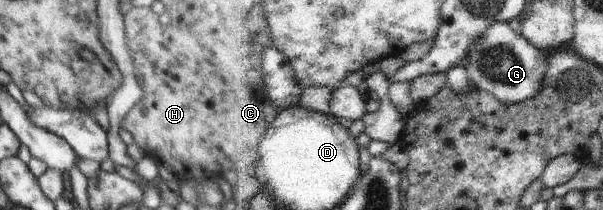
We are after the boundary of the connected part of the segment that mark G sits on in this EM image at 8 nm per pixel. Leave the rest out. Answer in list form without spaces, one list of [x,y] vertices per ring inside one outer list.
[[[497,22],[475,42],[466,68],[470,79],[479,89],[488,90],[507,104],[521,104],[539,96],[545,88],[543,84],[550,70],[548,54],[529,42],[523,33],[513,30],[513,26],[507,22]]]

